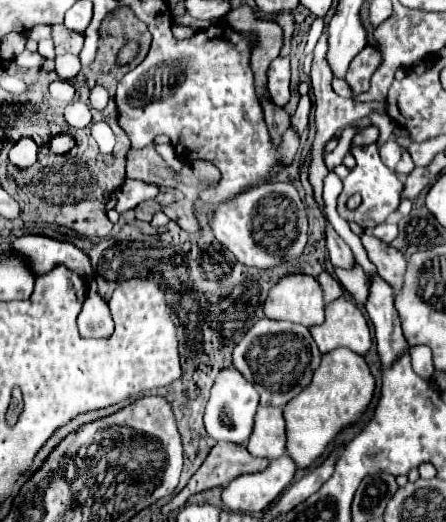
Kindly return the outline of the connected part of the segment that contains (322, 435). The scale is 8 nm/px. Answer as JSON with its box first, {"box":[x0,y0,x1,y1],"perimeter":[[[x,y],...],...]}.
{"box":[285,347,375,467],"perimeter":[[[345,347],[323,355],[321,367],[313,373],[311,385],[285,407],[287,421],[287,453],[297,467],[309,467],[329,447],[329,443],[345,429],[361,421],[375,393],[375,379],[365,359]]]}

